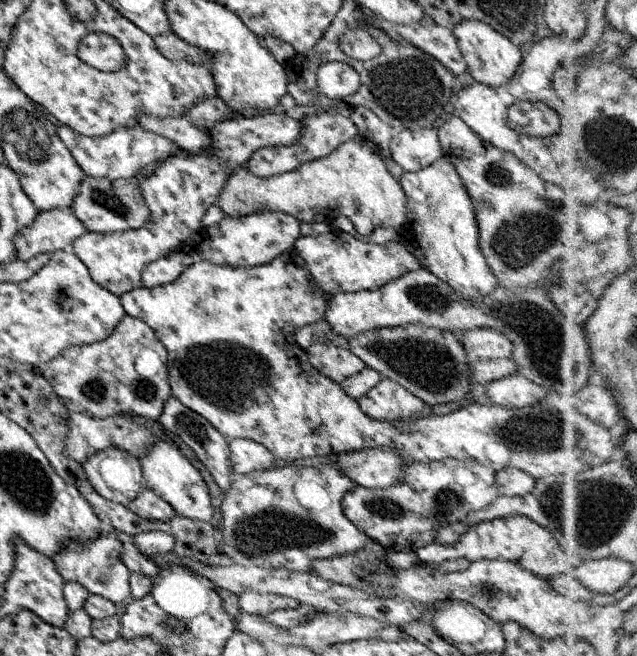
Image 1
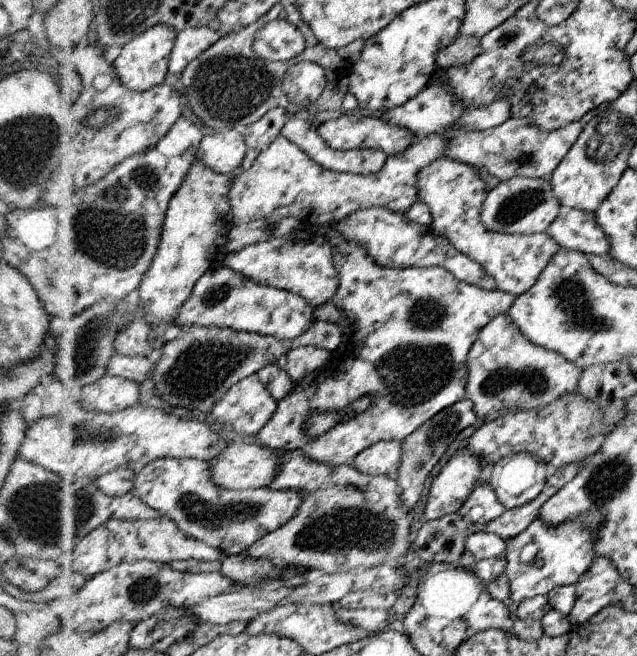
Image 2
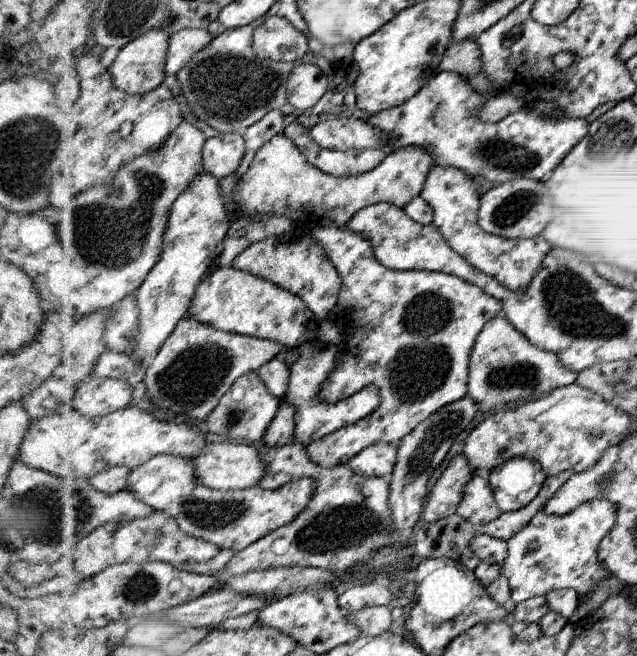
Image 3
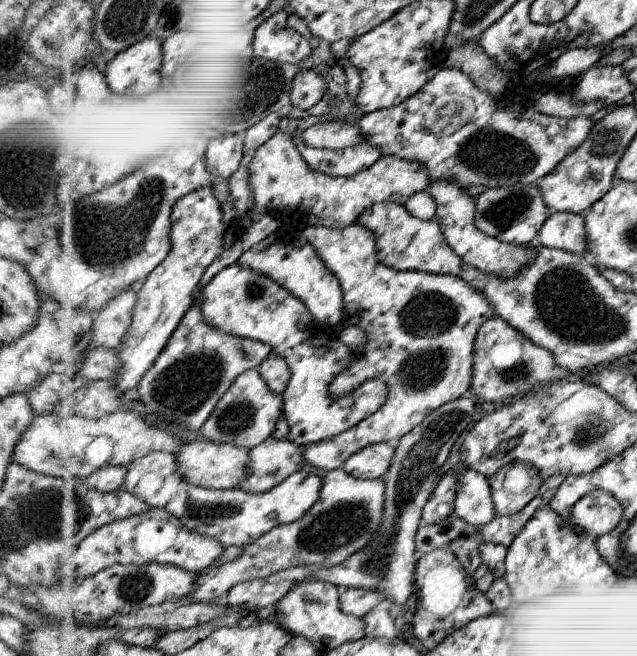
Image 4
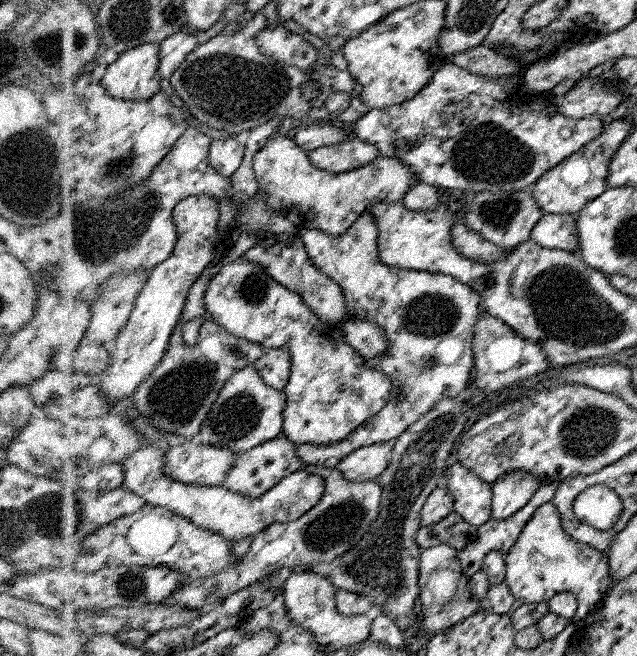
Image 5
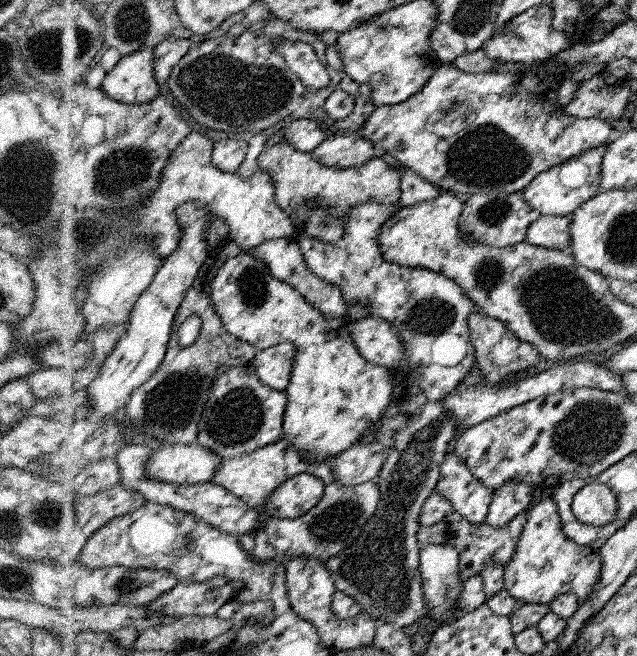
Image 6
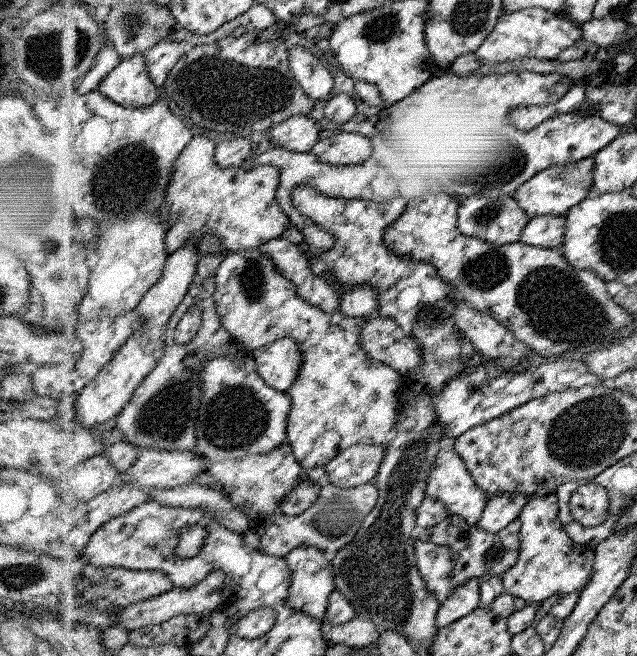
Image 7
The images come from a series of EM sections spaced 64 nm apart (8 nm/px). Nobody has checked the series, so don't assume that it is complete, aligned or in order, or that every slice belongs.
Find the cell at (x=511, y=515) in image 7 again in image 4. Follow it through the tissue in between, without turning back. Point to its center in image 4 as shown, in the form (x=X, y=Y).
(x=516, y=484)

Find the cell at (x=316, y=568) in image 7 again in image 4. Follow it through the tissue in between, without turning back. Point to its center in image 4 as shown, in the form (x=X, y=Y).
(x=312, y=611)

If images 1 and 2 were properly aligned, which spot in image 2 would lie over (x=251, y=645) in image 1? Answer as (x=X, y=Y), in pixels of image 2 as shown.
(x=385, y=645)

